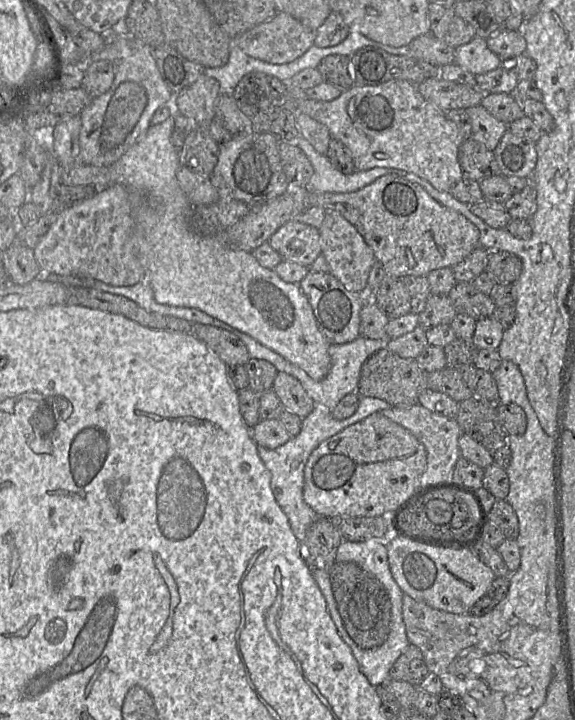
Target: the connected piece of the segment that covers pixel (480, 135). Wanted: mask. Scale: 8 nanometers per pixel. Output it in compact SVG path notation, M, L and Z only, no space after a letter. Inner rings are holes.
M481 105L468 108L466 112L472 125L472 138L494 151L509 130L508 125L497 120Z

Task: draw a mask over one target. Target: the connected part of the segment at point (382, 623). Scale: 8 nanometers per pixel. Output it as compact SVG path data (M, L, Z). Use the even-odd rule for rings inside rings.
M335 562L329 569L332 591L345 629L353 642L361 649L380 646L388 638L393 617L399 617L399 587L394 580L389 562L382 575L369 575L354 562Z

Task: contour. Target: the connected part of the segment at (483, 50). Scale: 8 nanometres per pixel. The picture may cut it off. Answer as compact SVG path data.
M474 37L469 43L455 49L455 64L475 76L486 74L501 66L501 58L492 52L485 39Z

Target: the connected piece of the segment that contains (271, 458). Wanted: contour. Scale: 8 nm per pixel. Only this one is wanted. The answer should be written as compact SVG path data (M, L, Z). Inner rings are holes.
M361 397L358 409L347 419L337 420L331 416L331 411L316 407L309 415L302 419L300 432L276 449L257 446L259 456L271 474L271 490L285 513L290 527L300 541L304 539L308 528L318 519L318 515L305 503L303 499L304 469L310 454L324 440L334 436L343 429L360 422L373 413L385 411L389 404L383 400Z

